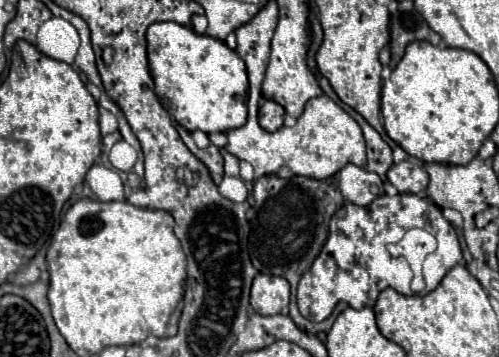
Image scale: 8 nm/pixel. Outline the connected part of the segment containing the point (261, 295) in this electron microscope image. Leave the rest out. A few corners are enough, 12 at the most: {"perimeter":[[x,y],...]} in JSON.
{"perimeter":[[258,273],[250,305],[260,315],[288,313],[290,285]]}

